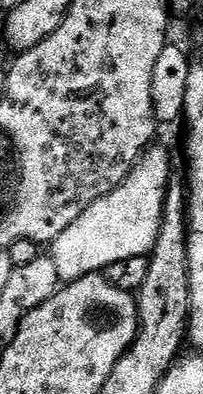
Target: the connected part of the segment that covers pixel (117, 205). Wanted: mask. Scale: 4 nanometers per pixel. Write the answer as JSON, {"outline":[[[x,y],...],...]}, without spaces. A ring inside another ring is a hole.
{"outline":[[[148,148],[131,168],[131,173],[116,189],[110,189],[93,204],[55,241],[50,242],[49,256],[57,267],[60,282],[76,281],[91,273],[106,270],[108,265],[121,259],[147,257],[157,239],[157,231],[163,218],[163,196],[172,178],[171,157],[163,149]]]}

